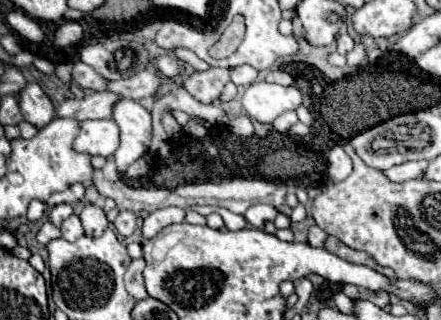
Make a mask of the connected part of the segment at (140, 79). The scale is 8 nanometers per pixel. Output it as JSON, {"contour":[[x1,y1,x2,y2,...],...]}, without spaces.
{"contour":[[140,71,130,79,120,79,120,81,110,81,108,91,118,93,128,99,144,99,144,97,154,97,160,89,162,81,160,75,154,71]]}

